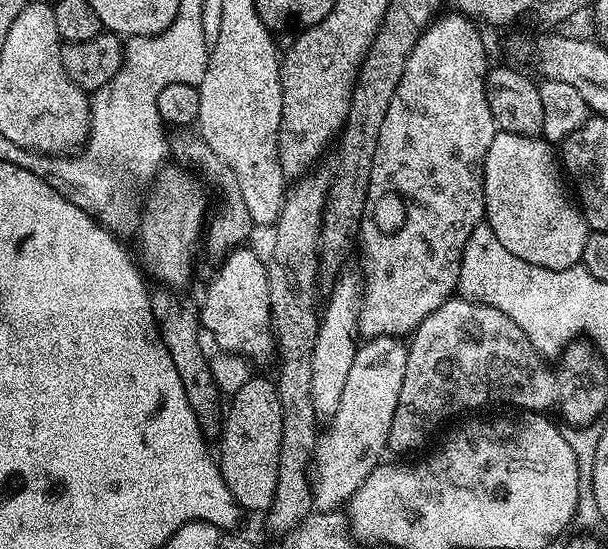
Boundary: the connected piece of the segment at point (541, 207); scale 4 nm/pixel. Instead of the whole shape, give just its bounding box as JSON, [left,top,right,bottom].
[483,132,589,269]

